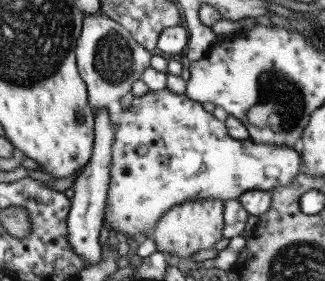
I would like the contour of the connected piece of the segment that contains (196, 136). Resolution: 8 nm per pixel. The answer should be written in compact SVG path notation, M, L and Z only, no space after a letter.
M169 89L157 91L157 93L147 92L143 96L134 97L131 107L127 107L127 109L122 107L121 111L111 113L111 120L113 120L117 131L115 131L115 145L113 145L113 159L110 169L110 191L108 195L108 209L105 210L105 223L107 223L109 229L123 232L125 237L131 236L141 239L143 234L147 234L147 237L152 237L153 230L157 229L157 224L161 222L161 216L163 216L167 210L171 210L173 207L182 205L187 201L200 201L201 199L221 199L222 201L239 200L244 193L247 192L256 190L271 192L272 189L277 189L277 185L279 185L279 187L287 187L287 185L291 185L291 183L295 181L295 177L303 173L303 154L301 154L299 147L261 144L255 143L251 139L237 140L237 138L234 138L229 133L226 122L217 119L213 113L205 111L200 101L195 101L186 93L173 93L173 91Z

